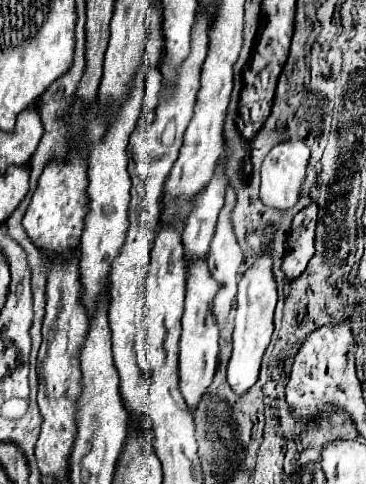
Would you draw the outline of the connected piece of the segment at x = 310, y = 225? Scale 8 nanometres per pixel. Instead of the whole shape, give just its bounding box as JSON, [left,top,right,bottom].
[282,203,316,283]

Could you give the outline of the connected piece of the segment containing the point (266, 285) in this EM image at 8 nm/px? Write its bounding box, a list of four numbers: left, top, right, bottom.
[226,255,276,397]

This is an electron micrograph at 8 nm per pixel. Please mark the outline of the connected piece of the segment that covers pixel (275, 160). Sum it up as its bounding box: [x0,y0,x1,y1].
[260,141,310,211]

